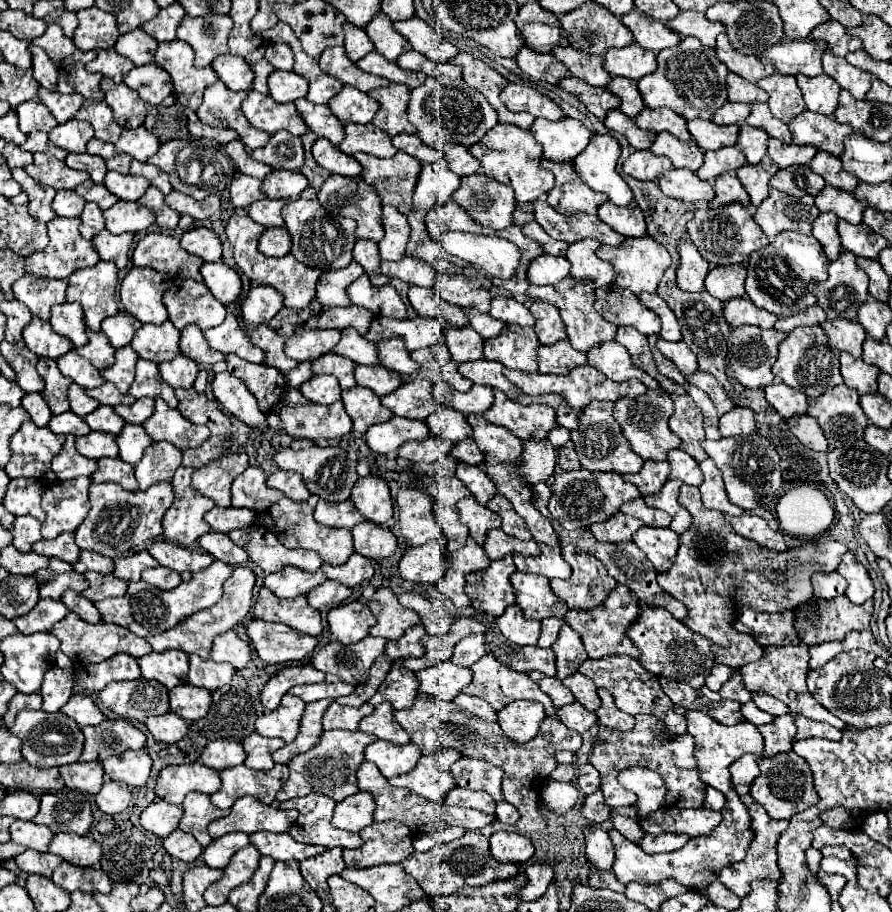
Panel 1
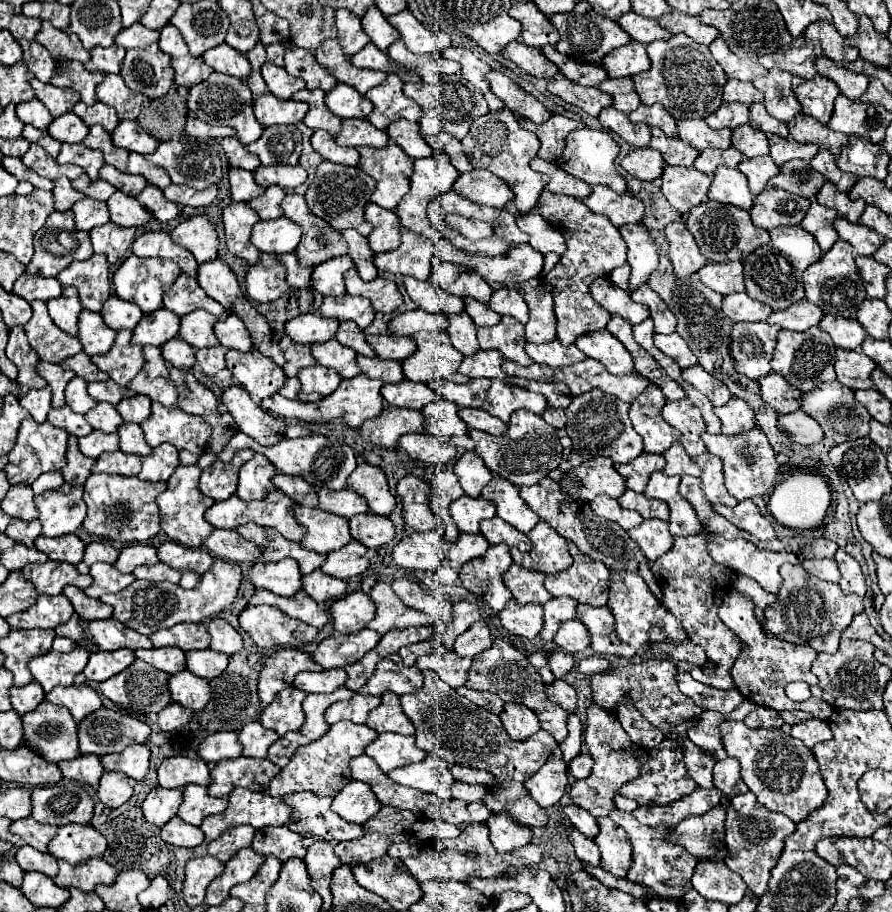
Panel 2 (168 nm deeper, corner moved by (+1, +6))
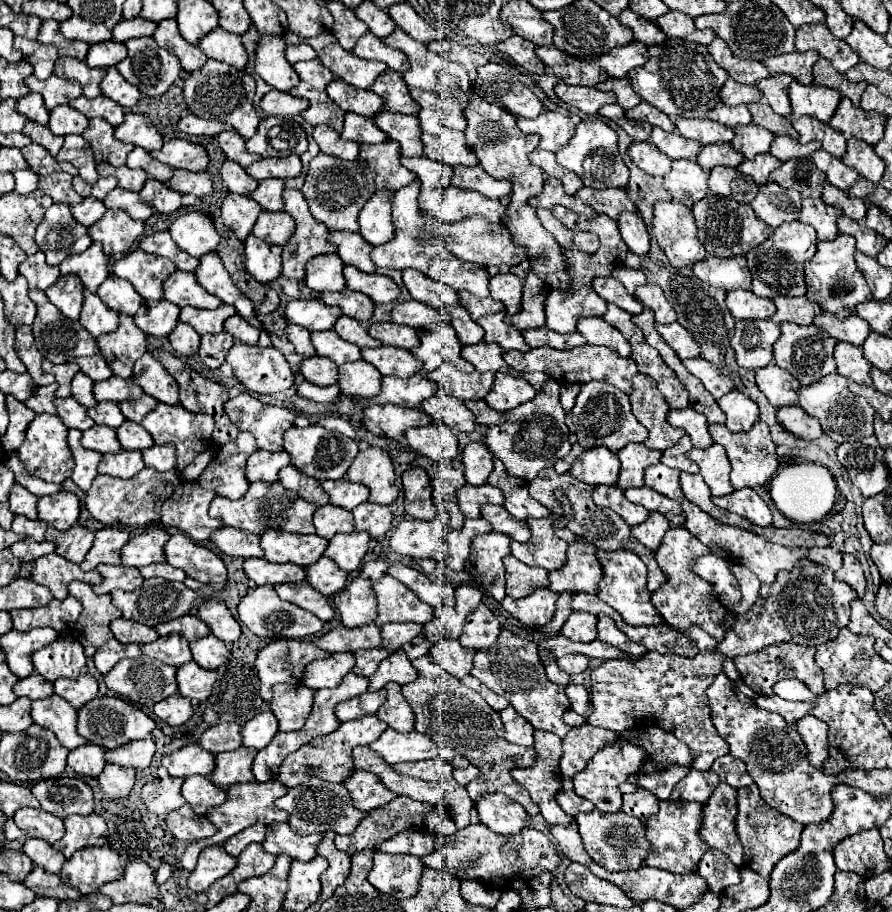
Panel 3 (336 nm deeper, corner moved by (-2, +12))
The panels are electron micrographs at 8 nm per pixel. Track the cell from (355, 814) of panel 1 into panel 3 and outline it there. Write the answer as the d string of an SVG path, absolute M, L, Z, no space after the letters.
M356 770L346 782L344 786L348 788L352 802L356 804L356 808L370 812L374 808L380 808L384 804L388 804L390 800L396 798L394 792L390 792L380 778L376 778L372 772L366 770Z

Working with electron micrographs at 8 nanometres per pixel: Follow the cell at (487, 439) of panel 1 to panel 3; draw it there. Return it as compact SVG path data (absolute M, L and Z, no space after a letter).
M484 400L466 402L466 408L476 416L476 422L478 422L478 424L486 424L488 428L490 428L490 426L500 426L500 424L504 424L504 420L506 420L506 412L498 412L498 410L494 410L494 408L490 408Z

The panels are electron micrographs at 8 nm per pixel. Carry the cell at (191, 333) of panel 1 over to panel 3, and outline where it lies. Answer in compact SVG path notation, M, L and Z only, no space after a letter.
M220 304L216 310L196 310L196 308L182 308L180 320L188 322L198 334L208 332L222 332L222 324L226 318L236 314L236 308L230 304Z

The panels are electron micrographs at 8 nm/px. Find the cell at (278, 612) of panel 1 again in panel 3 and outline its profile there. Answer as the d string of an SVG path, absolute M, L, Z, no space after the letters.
M306 580L298 584L278 584L276 592L282 600L288 600L312 614L316 614L320 620L328 622L334 616L334 610L328 604L328 598L316 592Z

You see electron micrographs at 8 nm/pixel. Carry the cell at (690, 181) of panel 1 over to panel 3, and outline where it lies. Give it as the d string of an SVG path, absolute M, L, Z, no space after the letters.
M674 160L672 170L664 176L664 188L674 200L692 206L708 194L706 180L708 170L700 168L696 160Z

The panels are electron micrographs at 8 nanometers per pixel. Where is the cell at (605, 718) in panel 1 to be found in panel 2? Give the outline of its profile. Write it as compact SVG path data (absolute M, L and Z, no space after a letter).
M591 702L589 710L587 710L589 722L585 728L585 746L589 750L589 754L593 756L595 764L591 770L591 776L585 780L577 780L571 786L571 800L581 806L583 810L587 810L591 816L599 818L599 816L607 816L615 806L613 806L613 798L615 798L615 790L619 790L625 782L637 778L639 774L639 762L637 758L631 754L629 748L633 748L633 742L629 742L629 736L625 734L619 718L615 714L609 714L609 710L603 710L601 706L597 706L595 702Z

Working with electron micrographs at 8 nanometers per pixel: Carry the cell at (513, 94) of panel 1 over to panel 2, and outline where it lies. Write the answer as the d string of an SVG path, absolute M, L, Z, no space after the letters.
M493 70L489 72L489 82L493 94L497 94L497 98L501 98L511 112L523 118L531 118L535 124L543 124L551 116L551 112L535 96L527 94L519 84L515 84L505 74Z

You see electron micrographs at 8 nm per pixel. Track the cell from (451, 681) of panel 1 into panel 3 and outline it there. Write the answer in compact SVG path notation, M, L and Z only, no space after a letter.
M444 638L430 650L430 658L458 680L464 678L466 674L470 674L474 654L476 654L474 650L464 648L454 638Z

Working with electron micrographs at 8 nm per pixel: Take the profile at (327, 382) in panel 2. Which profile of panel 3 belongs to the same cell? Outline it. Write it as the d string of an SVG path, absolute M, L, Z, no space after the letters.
M310 356L302 360L300 372L304 374L304 378L316 386L330 386L336 382L338 378L338 366L322 356Z

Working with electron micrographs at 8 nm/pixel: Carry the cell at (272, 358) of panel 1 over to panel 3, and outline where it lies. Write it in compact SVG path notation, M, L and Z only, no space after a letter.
M208 252L206 256L200 258L200 266L194 270L196 280L200 282L200 286L214 294L216 298L220 298L222 302L234 306L238 310L238 314L242 318L254 318L254 304L252 300L248 300L230 280L230 274L226 272L222 260L218 258L218 254Z

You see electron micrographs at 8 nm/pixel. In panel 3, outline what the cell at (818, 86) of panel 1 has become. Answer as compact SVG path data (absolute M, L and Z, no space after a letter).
M794 80L788 88L788 98L792 104L792 120L800 116L812 116L820 122L828 122L834 116L842 96L832 88L816 88L814 84L802 86Z

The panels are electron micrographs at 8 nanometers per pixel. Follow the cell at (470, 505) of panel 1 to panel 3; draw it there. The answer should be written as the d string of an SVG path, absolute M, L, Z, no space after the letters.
M466 484L458 490L458 506L466 518L478 518L482 504L502 504L502 492L490 484Z

